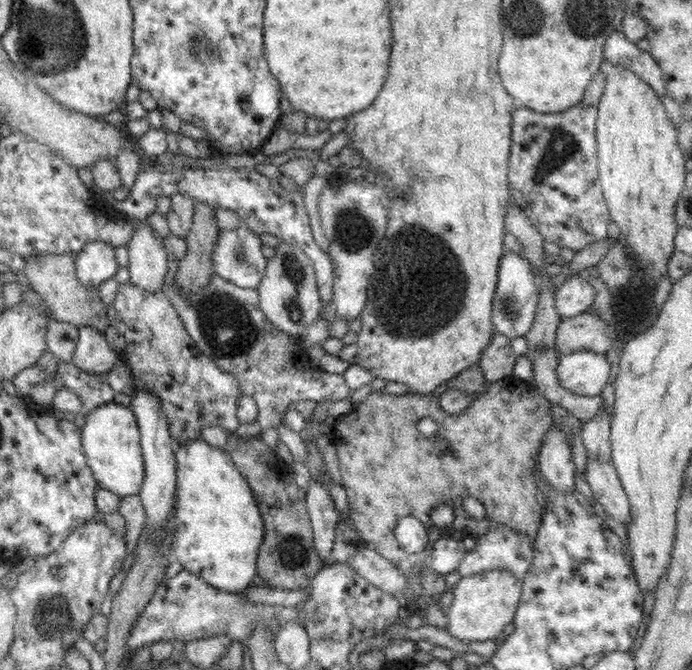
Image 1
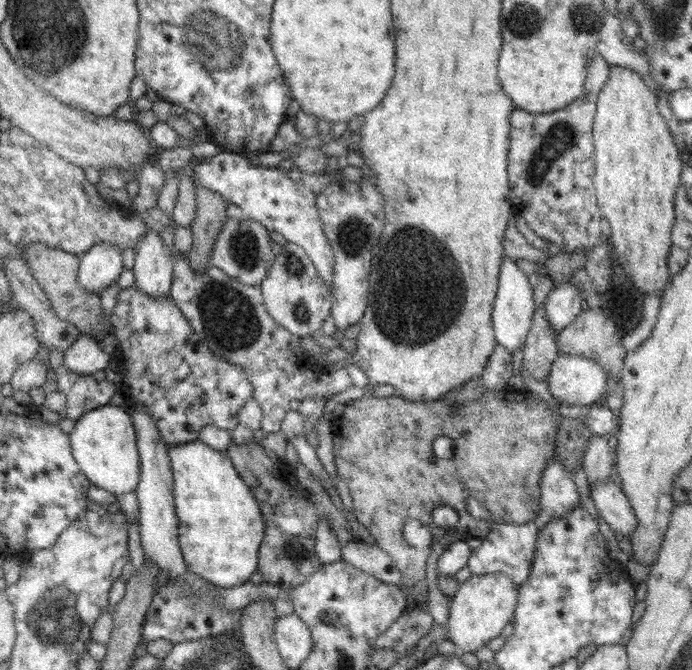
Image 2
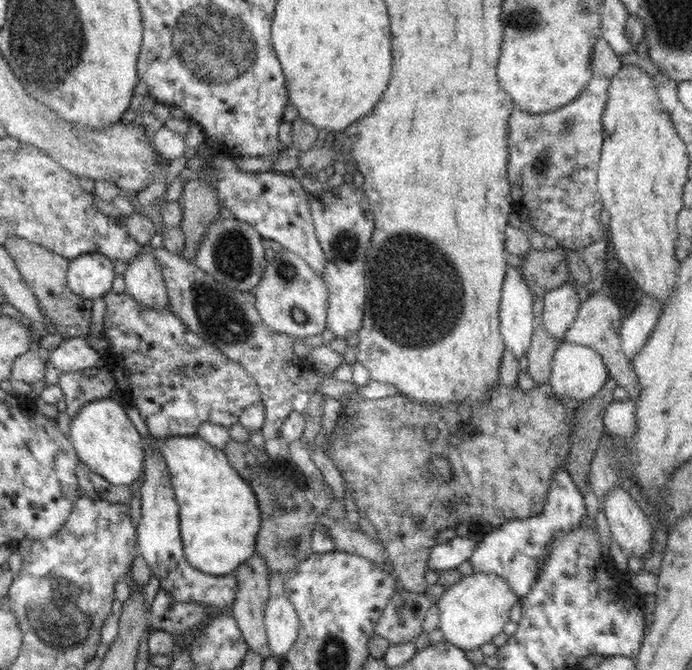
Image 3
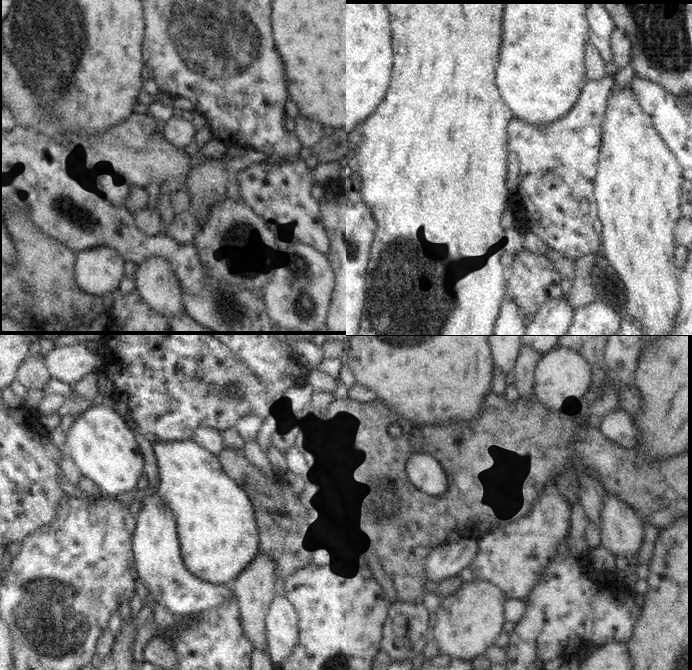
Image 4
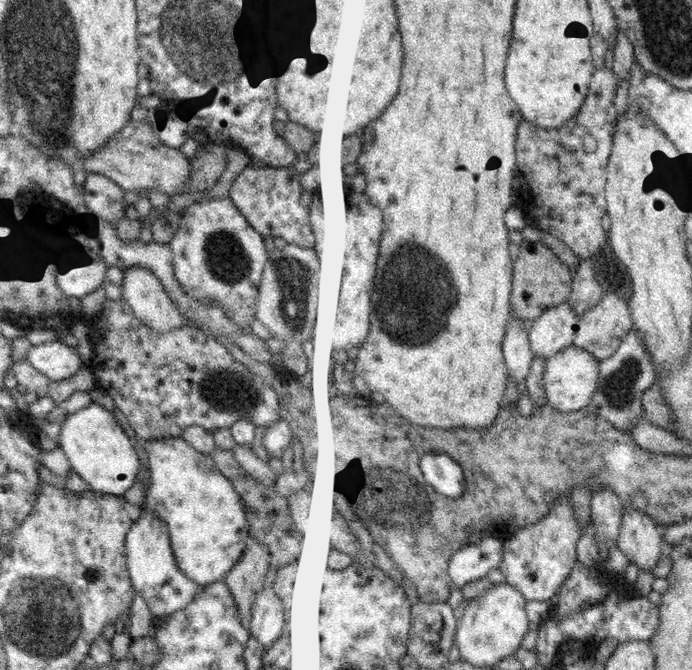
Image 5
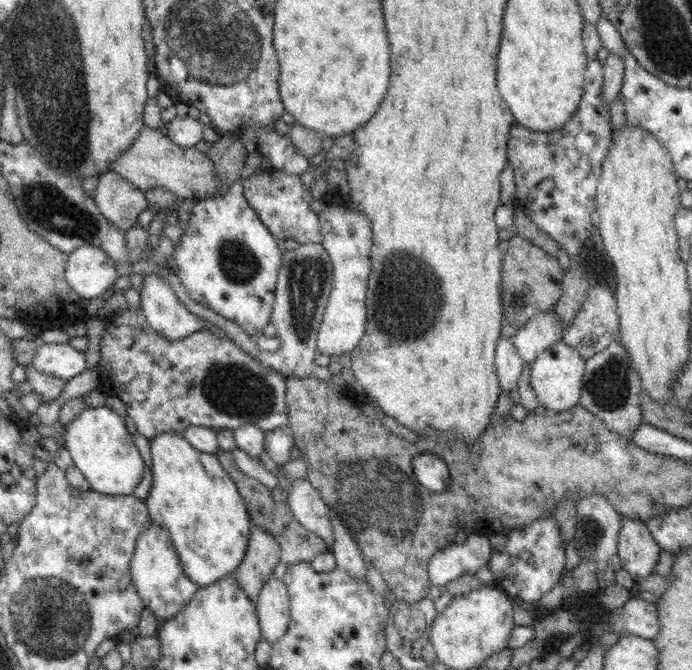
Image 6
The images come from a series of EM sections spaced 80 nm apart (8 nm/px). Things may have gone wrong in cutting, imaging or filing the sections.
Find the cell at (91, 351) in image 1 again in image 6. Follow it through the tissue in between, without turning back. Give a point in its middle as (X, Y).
(61, 360)

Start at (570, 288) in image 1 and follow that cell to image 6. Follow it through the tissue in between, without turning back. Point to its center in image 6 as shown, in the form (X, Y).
(543, 330)

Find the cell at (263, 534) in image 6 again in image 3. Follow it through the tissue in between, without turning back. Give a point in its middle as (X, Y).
(249, 607)

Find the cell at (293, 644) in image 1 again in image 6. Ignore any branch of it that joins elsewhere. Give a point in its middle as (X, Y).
(273, 609)

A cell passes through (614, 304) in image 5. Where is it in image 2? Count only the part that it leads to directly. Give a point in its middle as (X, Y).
(591, 335)

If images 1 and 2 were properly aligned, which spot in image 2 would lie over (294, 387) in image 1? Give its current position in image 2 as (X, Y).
(298, 386)

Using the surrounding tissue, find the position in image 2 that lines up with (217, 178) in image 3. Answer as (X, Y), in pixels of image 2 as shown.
(223, 173)

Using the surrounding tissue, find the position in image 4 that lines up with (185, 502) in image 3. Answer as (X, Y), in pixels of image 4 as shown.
(183, 510)

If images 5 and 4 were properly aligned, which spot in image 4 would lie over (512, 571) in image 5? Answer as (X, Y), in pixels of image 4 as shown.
(491, 569)

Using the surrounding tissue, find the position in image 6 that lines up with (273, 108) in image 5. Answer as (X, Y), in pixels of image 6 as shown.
(281, 109)

